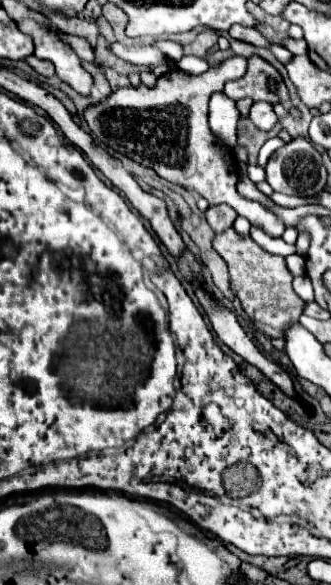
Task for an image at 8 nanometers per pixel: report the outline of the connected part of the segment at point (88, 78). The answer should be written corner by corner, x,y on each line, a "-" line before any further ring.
33,20
17,22
19,30
33,38
35,44
35,56
39,60
53,60
57,76
67,82
73,90
77,90
81,96
89,96
93,88
93,76
81,66
81,60
77,54
69,48
69,44
61,42
57,36
53,36
53,28
41,26

